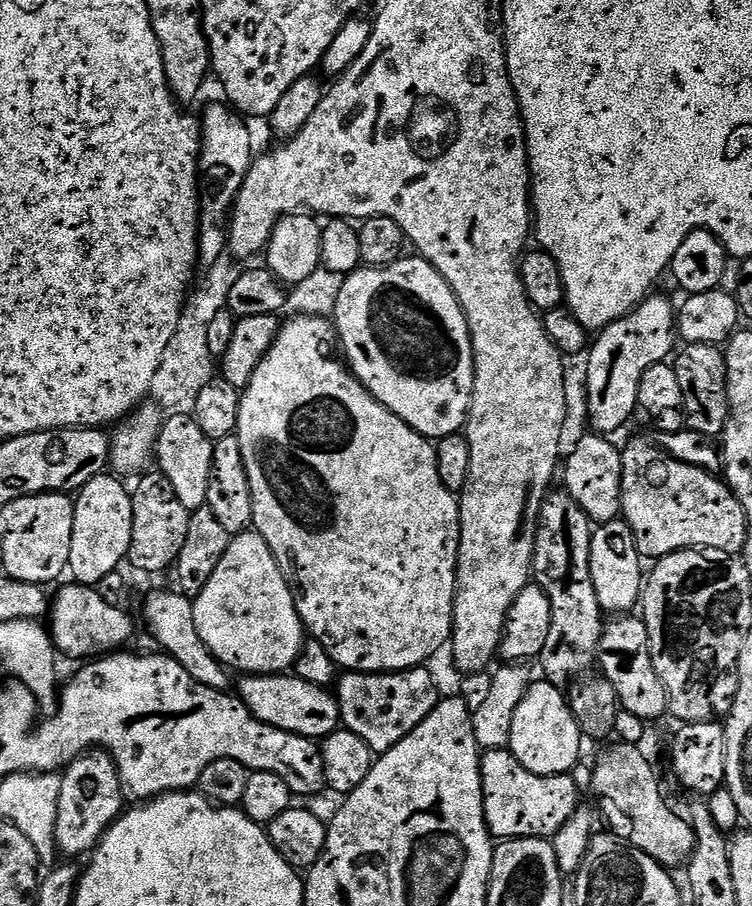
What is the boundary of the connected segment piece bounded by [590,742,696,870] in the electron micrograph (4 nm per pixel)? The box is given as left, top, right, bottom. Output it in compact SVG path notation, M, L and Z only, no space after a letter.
M623 742L606 749L593 766L591 791L601 799L609 831L620 841L654 858L669 870L685 867L691 860L696 835L689 821L678 816L666 802L660 780L639 745Z

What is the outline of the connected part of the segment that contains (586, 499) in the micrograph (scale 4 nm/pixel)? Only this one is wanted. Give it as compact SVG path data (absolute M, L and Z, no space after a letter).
M587 434L572 448L572 453L567 453L566 459L562 464L562 480L564 476L563 487L569 496L572 496L574 502L585 512L590 521L597 525L605 524L608 520L615 520L621 515L620 507L620 475L622 474L622 466L620 465L620 457L622 455L619 447L615 448L611 444L609 437L604 434Z

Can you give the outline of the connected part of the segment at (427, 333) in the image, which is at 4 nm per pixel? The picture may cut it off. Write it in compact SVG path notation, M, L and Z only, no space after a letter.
M419 254L410 256L402 258L385 268L361 266L355 272L347 273L343 277L341 293L338 294L337 298L337 306L334 313L334 331L338 337L339 347L344 347L344 353L342 352L343 359L346 361L352 375L358 378L358 382L362 382L364 389L375 400L382 402L382 406L386 406L386 410L390 410L395 416L402 418L402 422L406 422L406 426L410 426L418 434L427 436L433 442L439 442L445 440L448 436L457 435L468 423L468 411L470 410L472 391L474 390L472 335L468 329L466 314L462 310L454 290L446 282L446 278L442 278L442 274L438 274L435 266L429 260L424 259L423 256Z

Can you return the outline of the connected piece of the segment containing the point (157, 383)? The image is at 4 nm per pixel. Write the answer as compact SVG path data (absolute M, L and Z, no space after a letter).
M225 254L205 271L208 273L205 274L200 288L193 289L185 312L180 316L178 330L174 332L174 337L170 338L170 343L162 354L152 383L151 397L167 417L193 415L197 408L198 394L215 379L216 360L210 354L208 346L209 328L215 315L225 311L231 288L234 282L238 282L241 271L241 265L231 255Z

